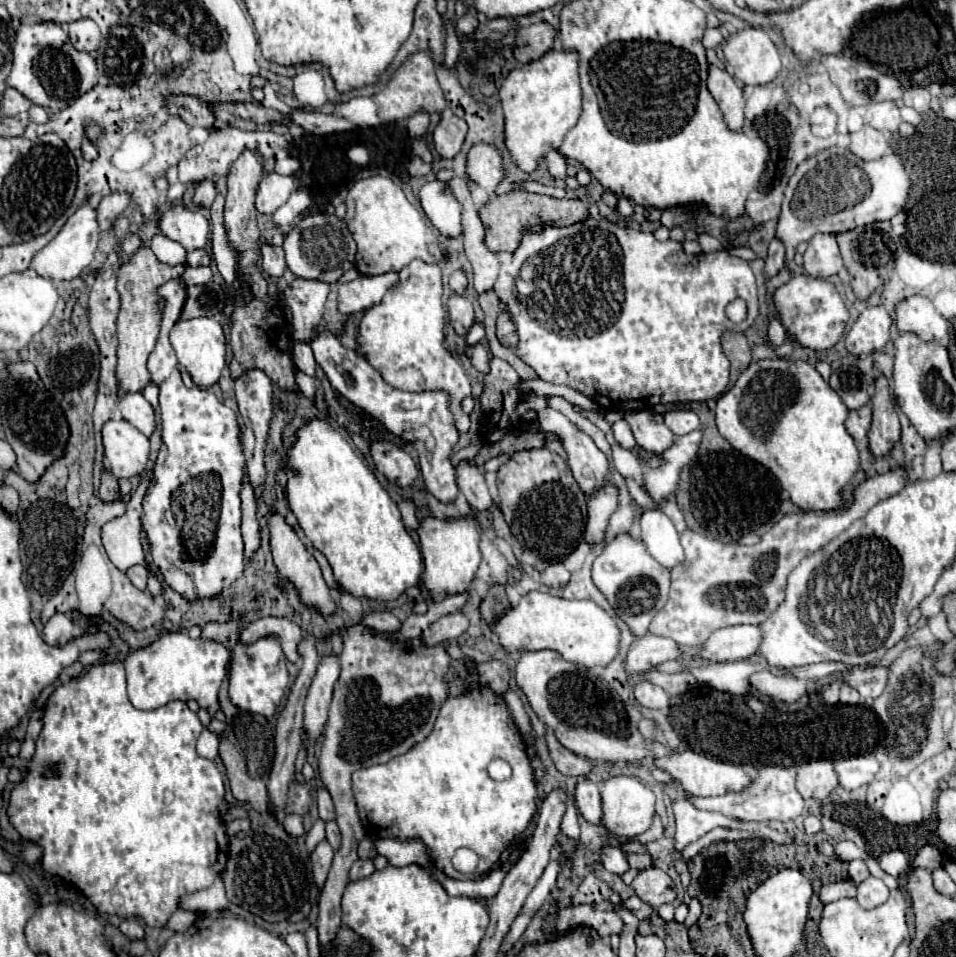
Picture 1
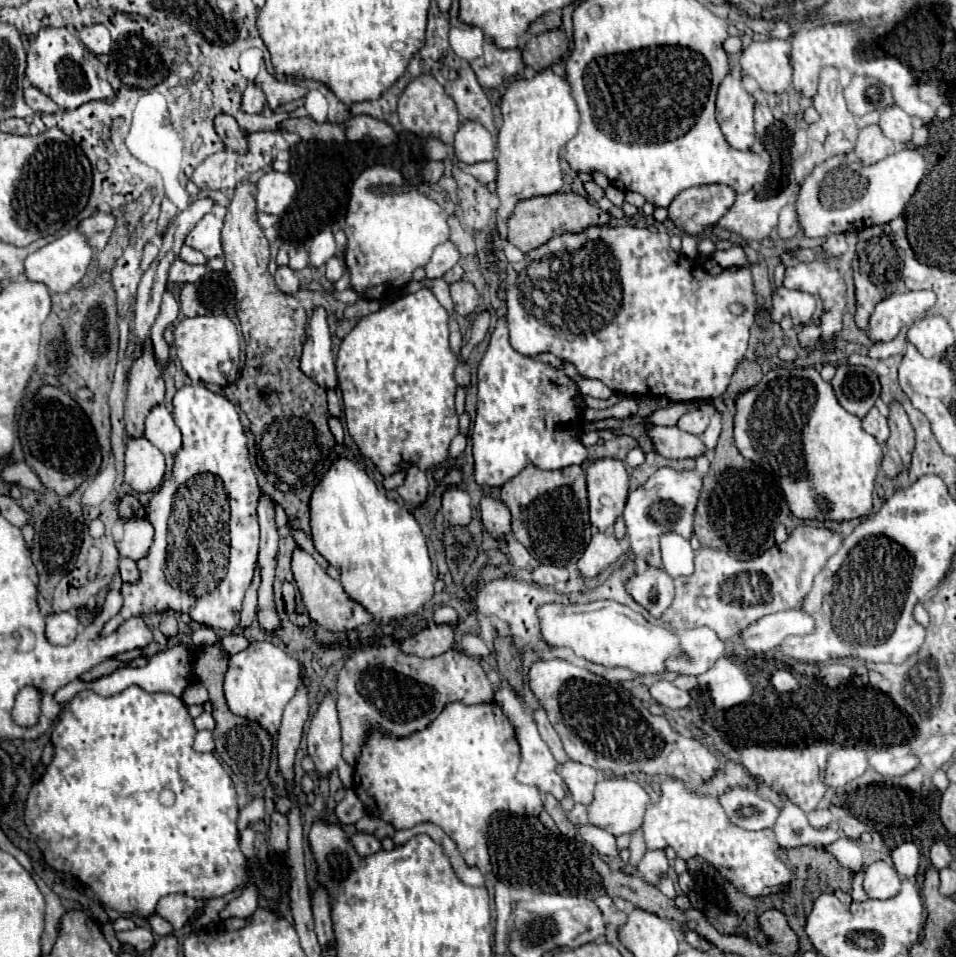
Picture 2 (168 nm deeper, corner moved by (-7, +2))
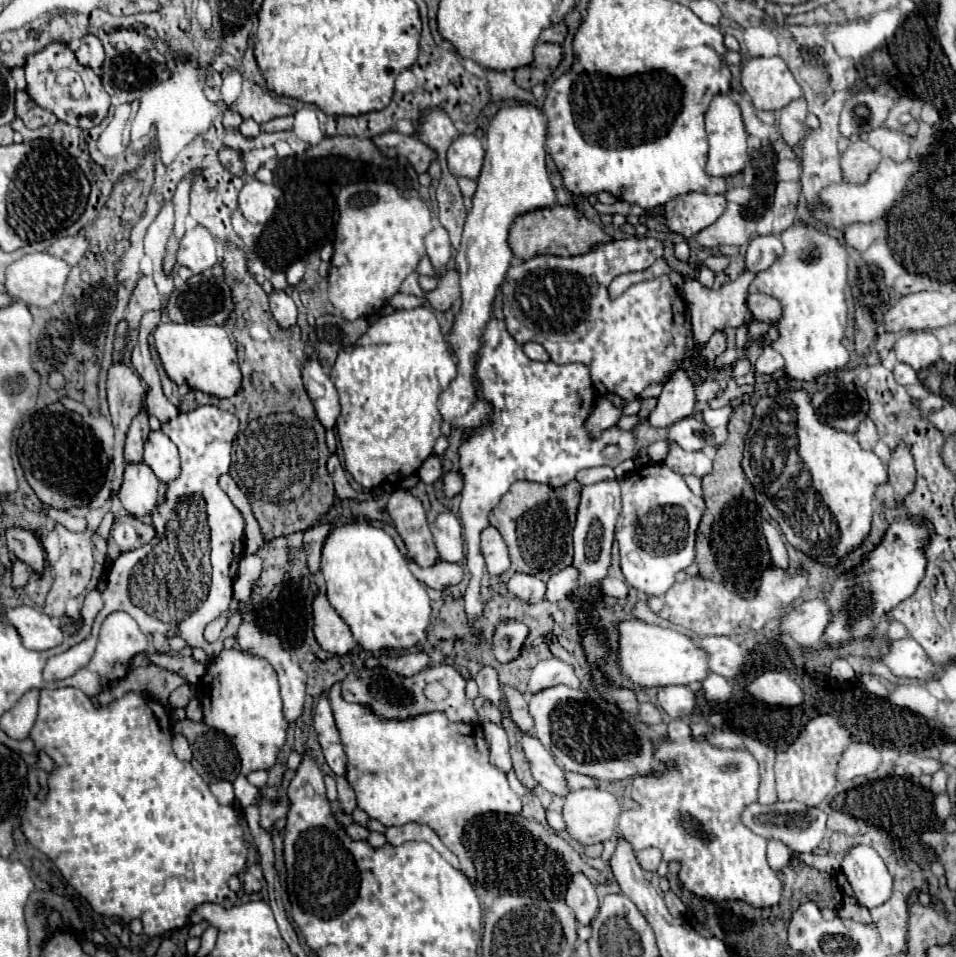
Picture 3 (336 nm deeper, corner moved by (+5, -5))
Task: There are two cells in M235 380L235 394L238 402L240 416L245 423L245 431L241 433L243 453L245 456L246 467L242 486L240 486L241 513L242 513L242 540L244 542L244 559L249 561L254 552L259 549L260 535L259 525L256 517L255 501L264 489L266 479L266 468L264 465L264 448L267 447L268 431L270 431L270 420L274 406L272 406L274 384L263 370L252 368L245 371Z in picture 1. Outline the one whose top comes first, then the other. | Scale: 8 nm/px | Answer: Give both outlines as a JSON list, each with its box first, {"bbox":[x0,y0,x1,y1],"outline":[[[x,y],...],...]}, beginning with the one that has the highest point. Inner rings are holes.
[{"bbox":[235,368,274,498],"outline":[[[252,368],[245,371],[235,380],[235,394],[238,402],[240,416],[245,423],[245,431],[241,433],[243,453],[246,461],[246,470],[249,480],[253,486],[256,498],[260,497],[266,479],[266,468],[264,465],[264,448],[267,447],[268,431],[270,431],[270,420],[274,406],[272,406],[274,384],[263,370]]]},{"bbox":[240,469,260,561],"outline":[[[244,469],[242,486],[240,486],[241,513],[242,513],[242,540],[244,542],[244,559],[249,561],[254,552],[259,549],[260,535],[256,517],[256,496],[249,480],[248,471]]]}]

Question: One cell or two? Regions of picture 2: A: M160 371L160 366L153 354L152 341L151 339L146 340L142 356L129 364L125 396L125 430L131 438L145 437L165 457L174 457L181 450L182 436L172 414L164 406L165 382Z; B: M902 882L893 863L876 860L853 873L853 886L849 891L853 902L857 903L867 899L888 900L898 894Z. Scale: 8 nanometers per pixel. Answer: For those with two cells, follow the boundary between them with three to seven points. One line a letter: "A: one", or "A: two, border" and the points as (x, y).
A: two, border (163, 403), (157, 404), (144, 418), (145, 436)
B: two, border (862, 871), (862, 887), (868, 898)

